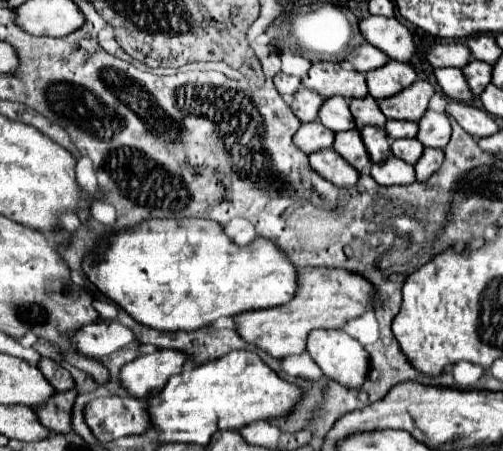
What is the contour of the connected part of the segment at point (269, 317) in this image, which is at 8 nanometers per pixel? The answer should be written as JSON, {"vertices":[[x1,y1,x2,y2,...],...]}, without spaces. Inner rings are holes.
{"vertices":[[327,266,301,268,299,282,301,288,291,302,237,316,237,332,241,332,241,336,247,342,259,346,261,350,269,352,275,358,303,354,307,346,307,336,313,330,319,328,339,330,349,320,363,316,367,306,373,304,373,294,377,292,375,286,365,276,345,268,327,268]]}

